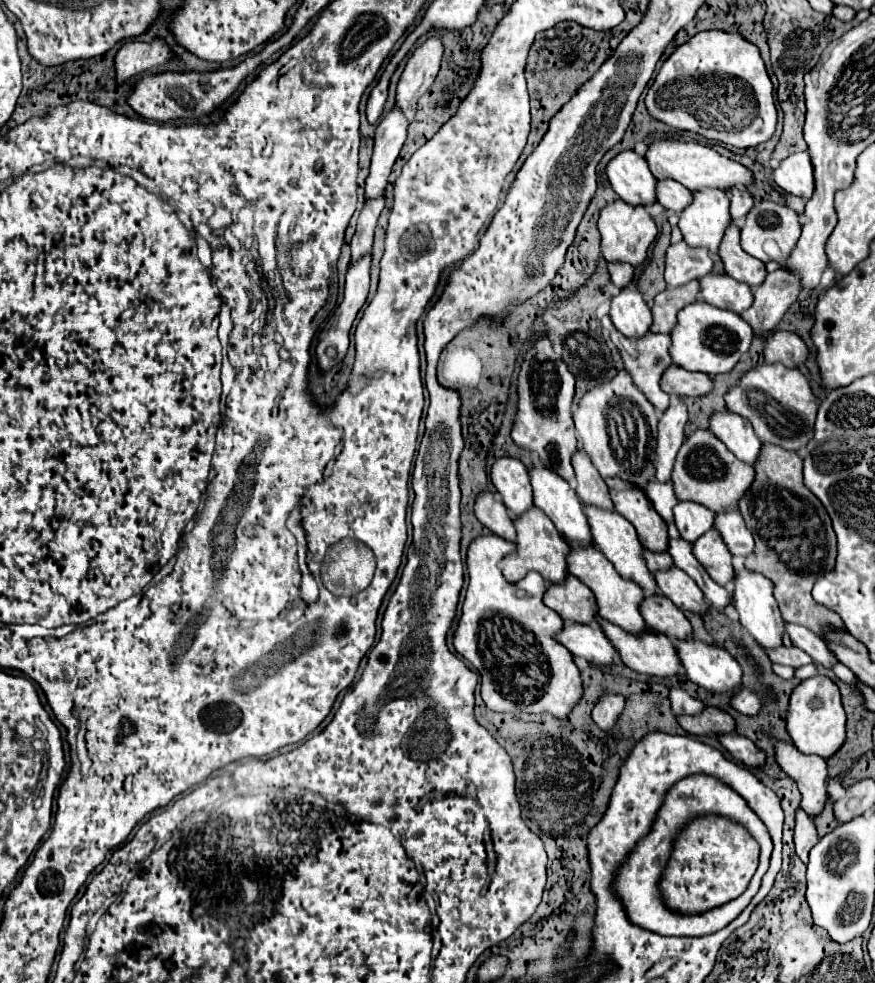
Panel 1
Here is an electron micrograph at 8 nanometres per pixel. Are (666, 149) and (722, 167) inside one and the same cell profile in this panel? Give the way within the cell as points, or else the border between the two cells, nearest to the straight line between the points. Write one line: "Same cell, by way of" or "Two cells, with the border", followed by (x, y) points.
Same cell, by way of (694, 161)

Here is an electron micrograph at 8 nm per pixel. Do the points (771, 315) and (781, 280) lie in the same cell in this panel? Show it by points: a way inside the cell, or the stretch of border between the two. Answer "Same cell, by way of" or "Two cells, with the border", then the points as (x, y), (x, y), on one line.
Same cell, by way of (783, 298)

